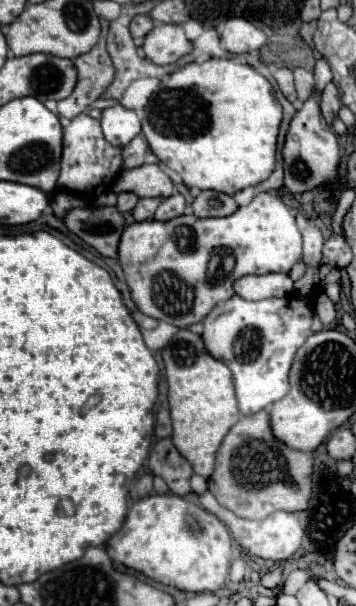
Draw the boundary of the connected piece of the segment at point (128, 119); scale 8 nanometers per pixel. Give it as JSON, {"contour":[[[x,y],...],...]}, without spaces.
{"contour":[[[114,105],[102,111],[102,133],[114,147],[128,145],[140,133],[140,119],[134,111],[126,111],[122,105]]]}

